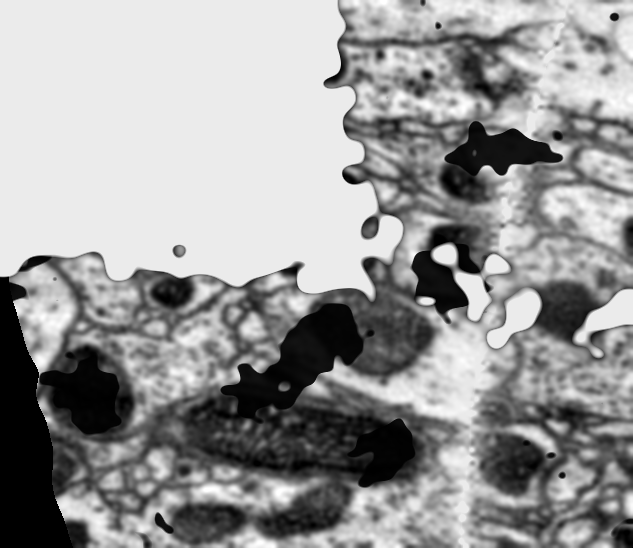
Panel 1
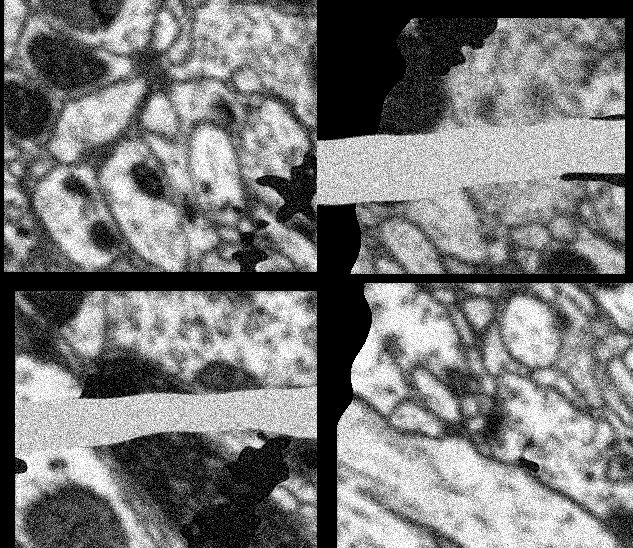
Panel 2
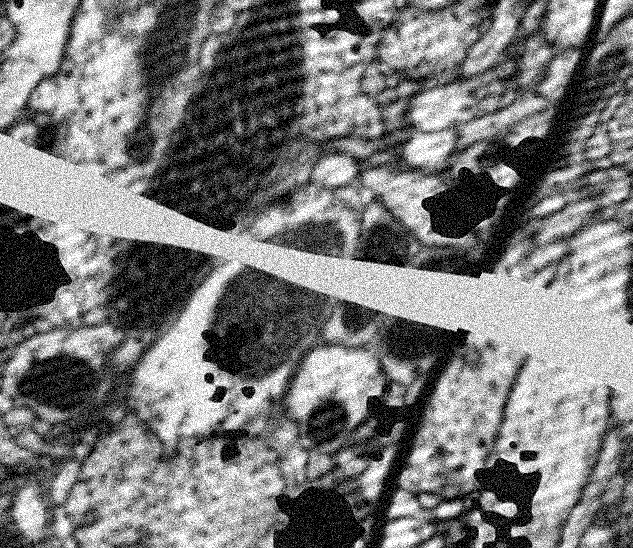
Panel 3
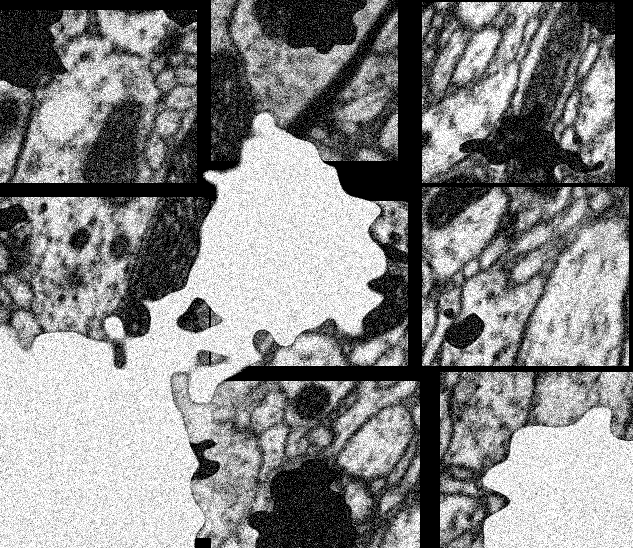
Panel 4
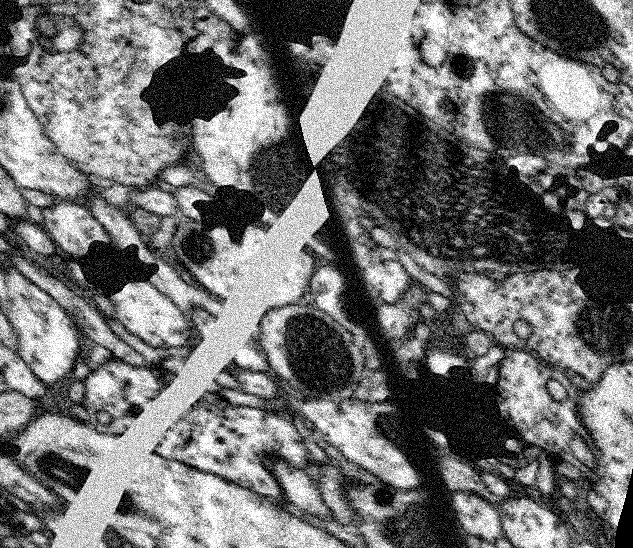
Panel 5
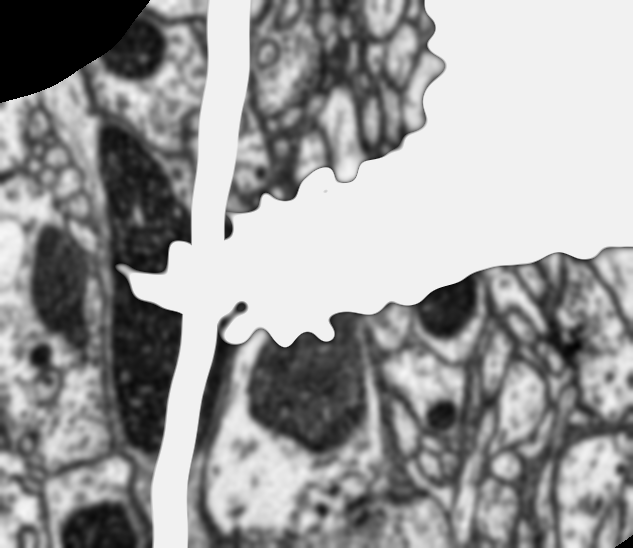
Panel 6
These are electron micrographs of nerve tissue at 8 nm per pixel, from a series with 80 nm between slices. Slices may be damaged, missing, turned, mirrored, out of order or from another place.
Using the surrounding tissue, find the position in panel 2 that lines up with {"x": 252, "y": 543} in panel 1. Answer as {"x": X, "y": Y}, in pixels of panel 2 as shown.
{"x": 298, "y": 382}

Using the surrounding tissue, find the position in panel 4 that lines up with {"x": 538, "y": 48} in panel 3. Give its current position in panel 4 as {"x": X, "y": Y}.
{"x": 464, "y": 23}

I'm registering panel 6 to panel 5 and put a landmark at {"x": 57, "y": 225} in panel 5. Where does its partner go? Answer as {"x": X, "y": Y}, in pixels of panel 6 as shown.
{"x": 503, "y": 518}

